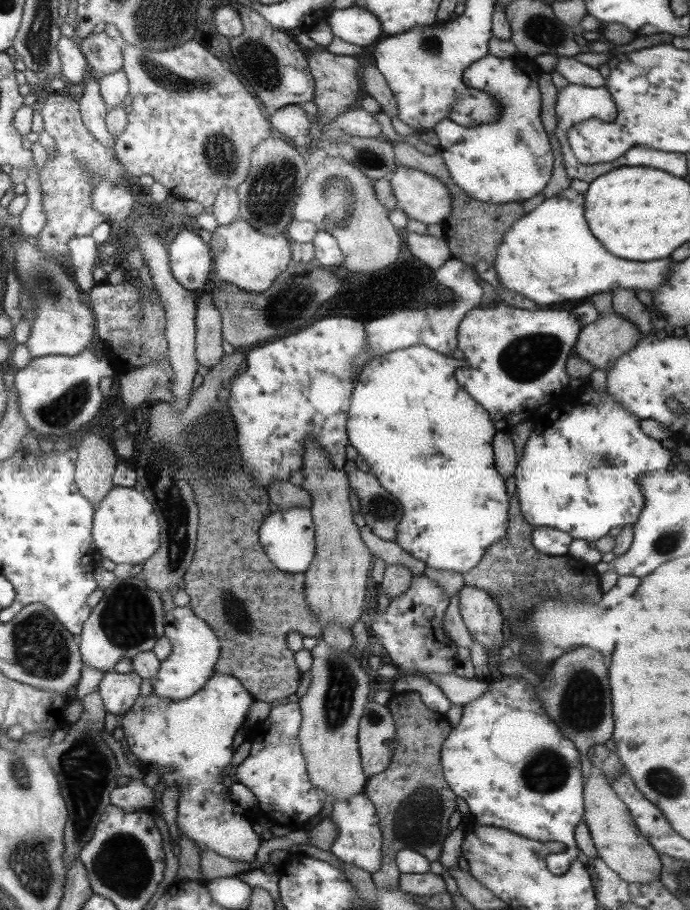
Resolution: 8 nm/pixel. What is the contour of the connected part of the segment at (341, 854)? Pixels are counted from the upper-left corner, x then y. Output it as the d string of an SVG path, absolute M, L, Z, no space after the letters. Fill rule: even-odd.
M354 794L348 800L335 800L331 820L338 826L338 839L331 851L340 861L359 866L368 873L378 872L380 866L380 816L370 799L362 794Z

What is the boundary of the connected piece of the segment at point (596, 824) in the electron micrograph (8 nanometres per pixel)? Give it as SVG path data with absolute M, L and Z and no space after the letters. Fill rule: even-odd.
M590 777L584 786L585 817L598 856L616 871L622 881L629 884L646 885L658 881L662 874L660 855L641 834L632 812L622 802L610 782L605 777Z

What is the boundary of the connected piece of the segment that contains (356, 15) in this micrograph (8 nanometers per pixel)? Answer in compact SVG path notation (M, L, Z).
M356 5L333 9L326 21L335 37L356 46L374 45L385 32L382 30L382 22L370 10Z

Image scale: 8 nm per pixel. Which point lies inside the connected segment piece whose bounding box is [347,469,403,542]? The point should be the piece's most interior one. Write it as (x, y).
(382, 511)

